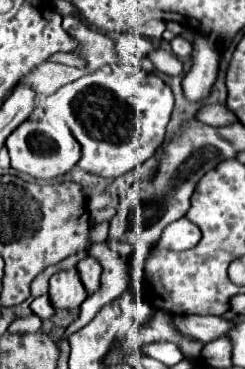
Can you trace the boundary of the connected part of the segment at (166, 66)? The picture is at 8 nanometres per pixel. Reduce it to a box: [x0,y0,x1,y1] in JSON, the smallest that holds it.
[150,49,182,77]

